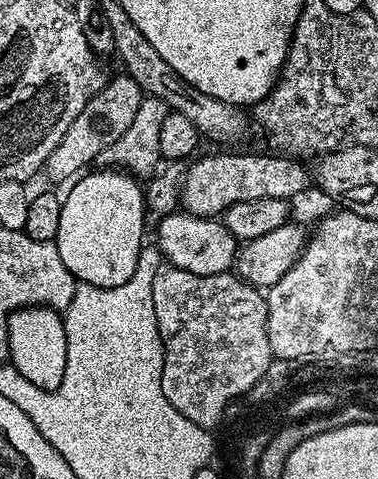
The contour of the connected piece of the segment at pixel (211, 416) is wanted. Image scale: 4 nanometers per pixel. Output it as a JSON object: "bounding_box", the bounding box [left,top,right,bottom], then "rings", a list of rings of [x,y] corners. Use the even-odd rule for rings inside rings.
{"bounding_box":[153,261,273,429],"rings":[[[163,261],[157,269],[157,277],[153,277],[153,313],[163,342],[161,389],[169,405],[198,427],[215,429],[219,422],[224,422],[228,408],[235,403],[234,399],[251,392],[273,361],[264,292],[235,273],[198,275]]]}

